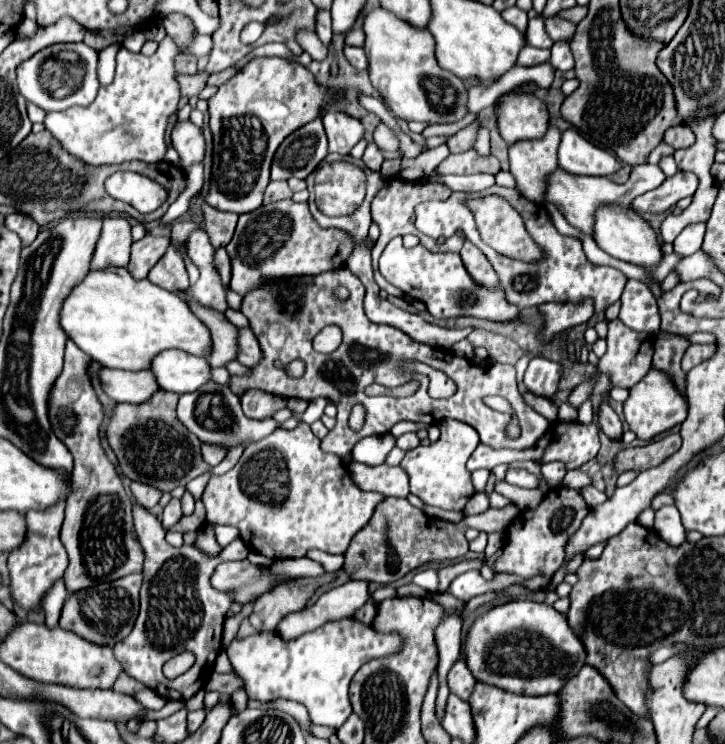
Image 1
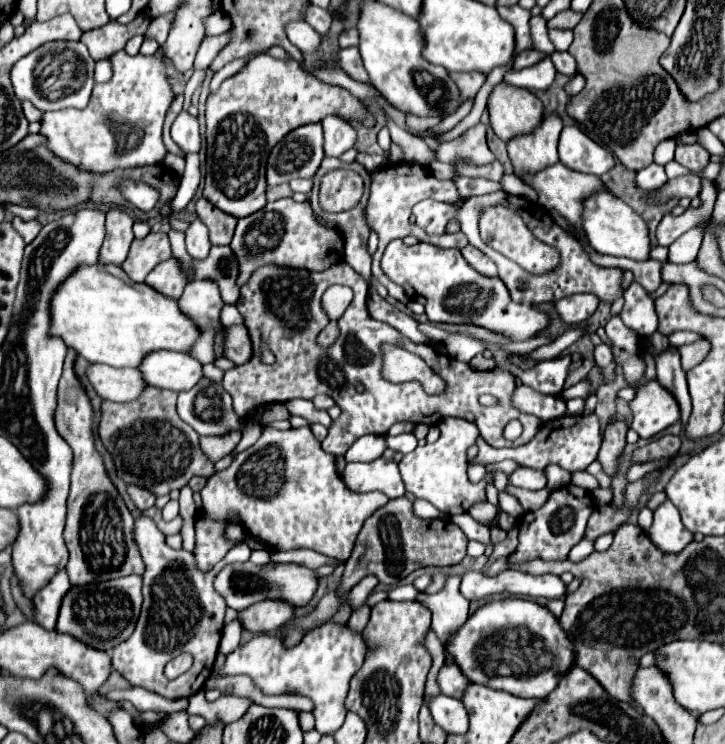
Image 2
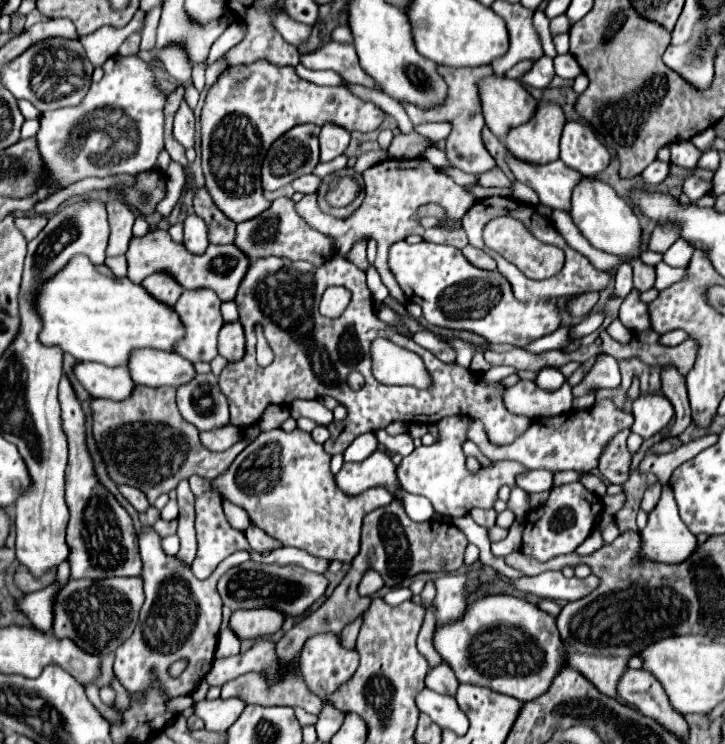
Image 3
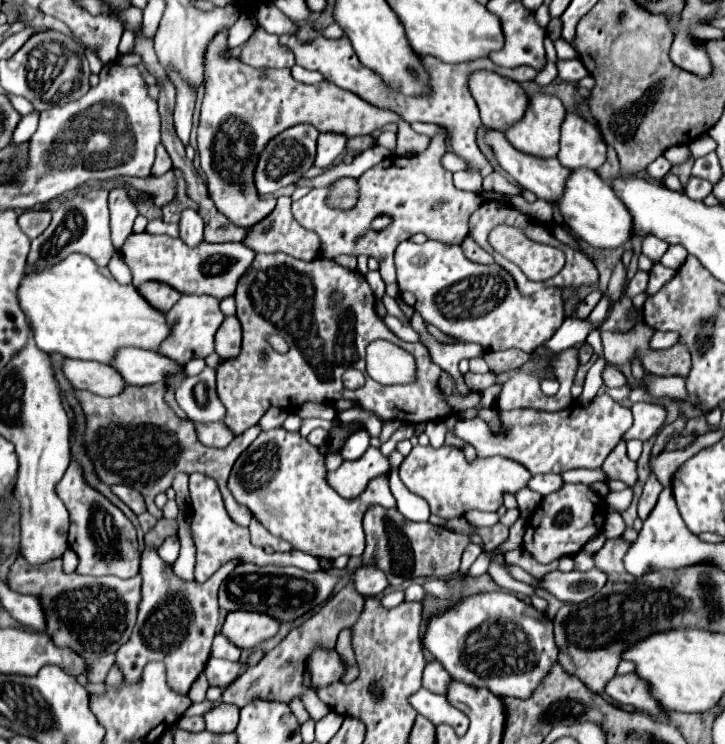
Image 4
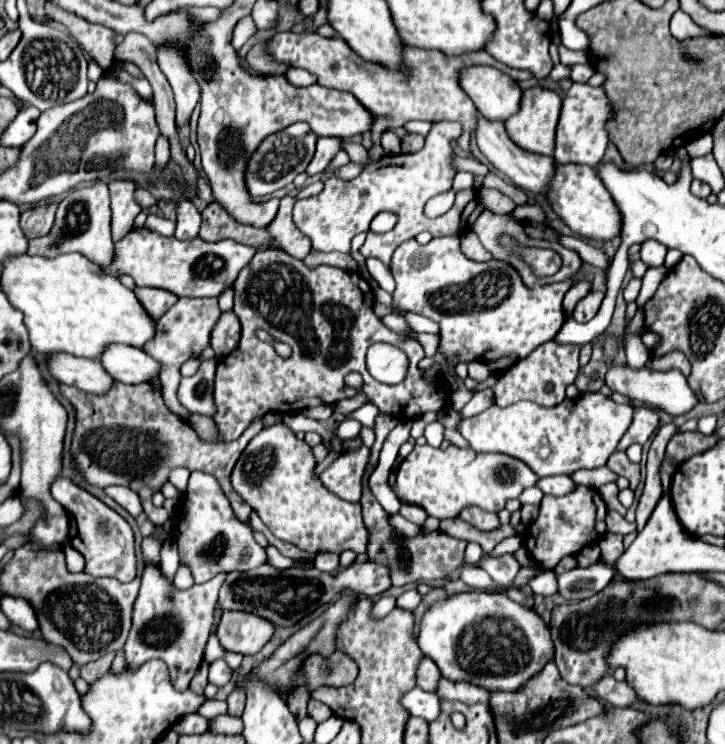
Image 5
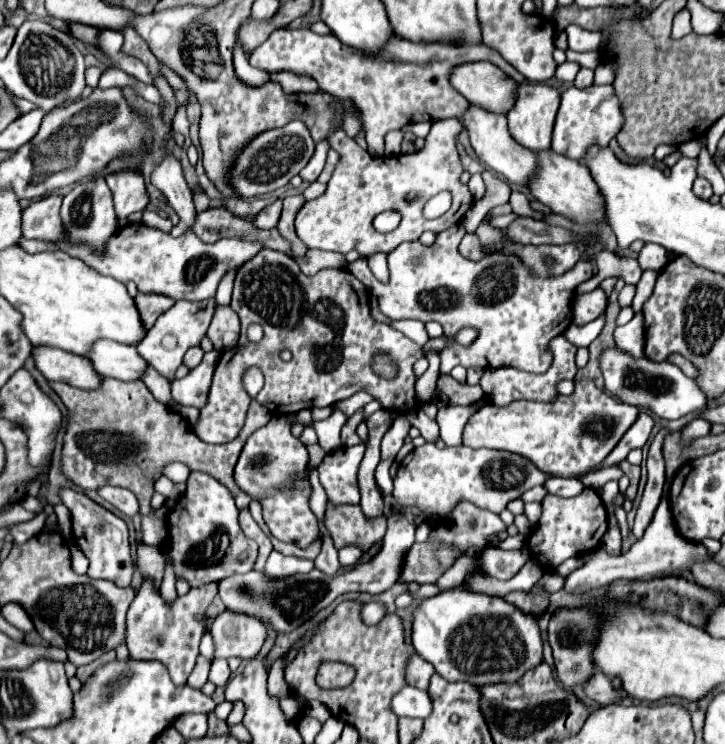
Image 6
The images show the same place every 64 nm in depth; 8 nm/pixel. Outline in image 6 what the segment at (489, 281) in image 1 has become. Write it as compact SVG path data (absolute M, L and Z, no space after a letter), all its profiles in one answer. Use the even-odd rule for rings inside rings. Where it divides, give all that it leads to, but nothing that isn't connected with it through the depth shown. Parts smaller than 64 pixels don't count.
M466 234L462 238L458 250L468 260L482 260L482 258L486 258L486 252L482 250L482 244L480 244L480 240L478 240L476 234Z

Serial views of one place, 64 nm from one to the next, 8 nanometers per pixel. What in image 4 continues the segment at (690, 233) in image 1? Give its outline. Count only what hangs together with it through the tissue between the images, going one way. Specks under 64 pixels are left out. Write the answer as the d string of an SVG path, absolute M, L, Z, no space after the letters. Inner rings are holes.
M674 244L674 246L670 246L670 248L666 250L666 254L662 256L660 262L662 262L664 266L668 266L668 268L678 270L680 264L684 264L686 258L688 258L688 252L684 252L684 248L680 248L680 244Z

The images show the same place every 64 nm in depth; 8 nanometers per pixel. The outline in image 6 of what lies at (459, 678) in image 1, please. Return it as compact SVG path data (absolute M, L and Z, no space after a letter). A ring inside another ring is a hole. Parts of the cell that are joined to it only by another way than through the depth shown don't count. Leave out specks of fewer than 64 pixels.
M414 656L410 662L408 662L408 670L406 670L406 674L408 674L408 682L410 682L410 686L418 686L418 688L422 688L422 690L426 690L428 688L428 680L432 678L432 674L436 672L426 660L422 660L420 656Z

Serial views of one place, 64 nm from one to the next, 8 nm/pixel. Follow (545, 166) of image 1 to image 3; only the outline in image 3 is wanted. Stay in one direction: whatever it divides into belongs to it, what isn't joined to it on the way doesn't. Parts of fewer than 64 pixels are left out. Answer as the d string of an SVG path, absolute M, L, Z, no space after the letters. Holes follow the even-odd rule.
M540 102L538 110L536 110L536 116L528 124L522 124L522 126L514 128L504 138L504 146L514 156L520 156L520 160L528 160L530 164L548 164L550 160L558 160L558 140L560 140L560 132L564 128L564 124L566 124L564 112L558 104Z

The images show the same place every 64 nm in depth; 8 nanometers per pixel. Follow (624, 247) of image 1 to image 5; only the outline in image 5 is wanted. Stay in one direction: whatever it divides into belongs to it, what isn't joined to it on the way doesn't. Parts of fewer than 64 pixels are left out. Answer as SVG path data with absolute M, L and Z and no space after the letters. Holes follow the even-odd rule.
M558 164L556 176L548 186L546 198L552 210L568 224L568 228L574 234L580 234L582 238L596 242L608 242L620 236L620 214L616 202L612 200L610 192L604 188L594 168L580 164L566 164L566 166Z

